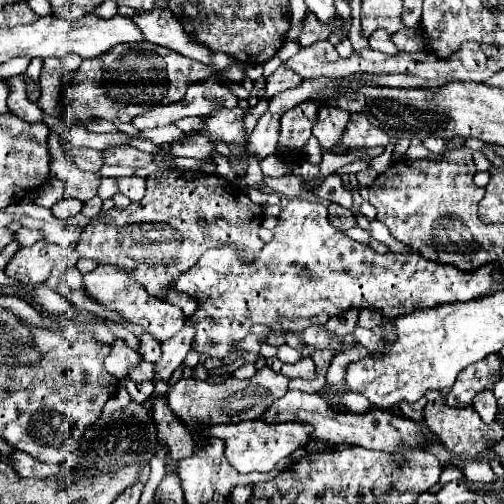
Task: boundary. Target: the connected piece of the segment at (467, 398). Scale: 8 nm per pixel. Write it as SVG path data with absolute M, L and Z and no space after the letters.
M489 354L489 358L461 370L457 382L447 394L447 404L453 408L471 406L473 398L479 392L491 390L493 384L501 380L501 366L503 366L503 358L499 354Z

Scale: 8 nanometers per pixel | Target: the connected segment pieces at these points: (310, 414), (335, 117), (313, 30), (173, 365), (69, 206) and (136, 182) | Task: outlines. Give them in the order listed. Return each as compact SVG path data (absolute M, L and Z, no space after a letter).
M289 390L285 396L277 398L261 416L261 420L311 424L315 426L313 438L321 438L329 444L355 444L355 446L365 446L371 450L411 450L413 442L421 442L421 446L425 446L425 440L415 436L421 430L421 426L415 422L393 416L387 410L367 410L363 414L355 414L355 412L335 414L333 408L329 408L327 402L319 394L307 394L299 390Z
M325 102L321 104L317 112L317 124L313 126L313 136L319 140L321 148L331 150L337 144L337 138L341 138L341 132L345 130L345 122L349 122L347 110L329 108Z
M307 10L305 20L303 20L303 30L299 34L299 46L309 46L313 42L327 40L327 36L331 32L335 32L337 28L345 28L345 20L339 14L335 16L335 20L323 24L323 22L319 22L319 18L311 10Z
M185 326L179 334L175 334L173 338L165 340L161 344L163 356L159 362L155 362L155 378L171 378L171 374L179 368L179 364L185 360L187 352L193 346L193 338L195 338L195 326Z
M69 196L61 198L59 202L55 202L55 204L51 206L53 214L55 214L57 218L63 218L63 220L67 220L67 218L71 218L71 216L79 214L79 212L81 212L81 208L83 208L83 202L81 202L81 200L77 200L77 198L69 198Z
M127 176L127 178L119 178L117 184L119 184L119 192L123 192L125 196L129 196L135 202L145 196L145 178Z

